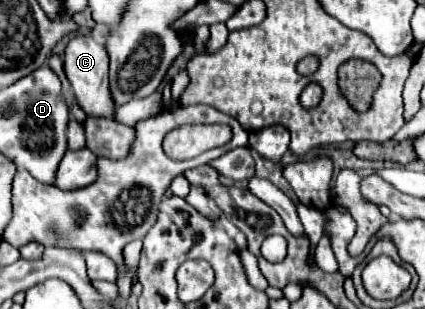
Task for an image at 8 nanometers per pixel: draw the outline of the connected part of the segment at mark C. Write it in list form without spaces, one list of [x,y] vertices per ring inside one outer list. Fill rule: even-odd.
[[[75,36],[67,44],[63,62],[65,62],[67,80],[71,82],[77,104],[83,108],[83,112],[87,116],[113,118],[117,106],[113,104],[113,98],[109,96],[109,56],[105,52],[105,46],[95,42],[91,36]]]

